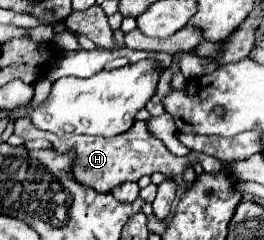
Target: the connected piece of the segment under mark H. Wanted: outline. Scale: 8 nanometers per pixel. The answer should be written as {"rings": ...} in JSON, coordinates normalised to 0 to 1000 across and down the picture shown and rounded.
{"rings":[[[519,500],[481,550],[428,567],[428,575],[390,575],[390,567],[299,567],[299,575],[261,575],[261,583],[193,575],[193,600],[201,600],[208,633],[239,633],[239,642],[277,633],[284,642],[269,733],[292,758],[307,758],[314,775],[337,775],[367,800],[413,800],[420,783],[436,783],[481,750],[519,758],[534,733],[572,733],[580,717],[617,717],[640,742],[663,742],[663,733],[693,725],[693,708],[708,692],[731,692],[739,675],[754,675],[777,717],[852,708],[852,692],[860,692],[860,675],[830,675],[822,658],[799,658],[769,633],[739,633],[739,642],[723,633],[716,650],[693,650],[693,658],[655,650],[625,617],[625,600],[564,550],[557,508],[542,508],[542,500]]]}

